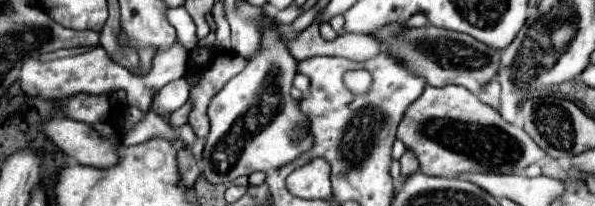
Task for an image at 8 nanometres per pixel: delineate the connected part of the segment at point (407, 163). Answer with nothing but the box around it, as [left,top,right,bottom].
[400,151,418,175]

